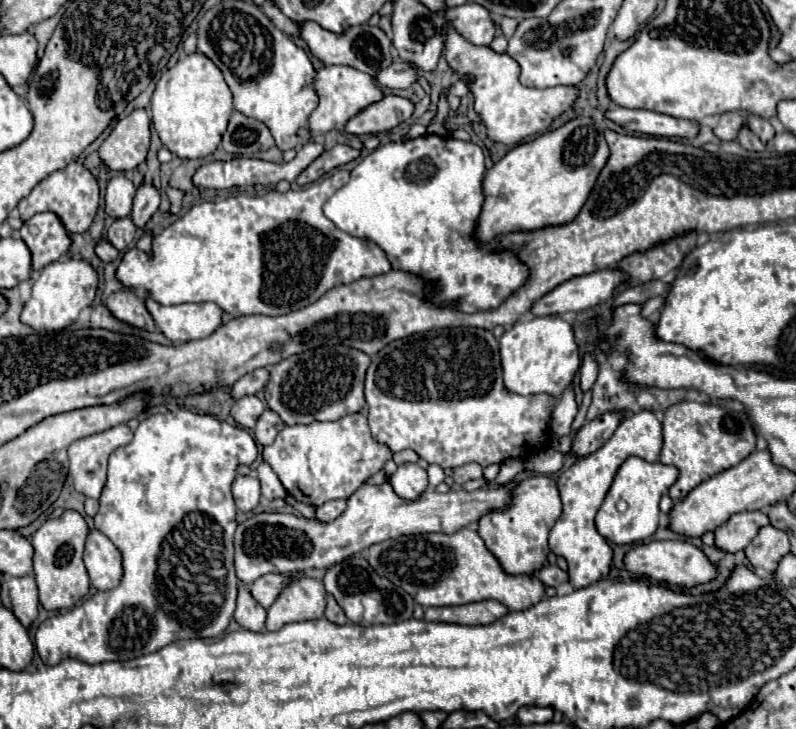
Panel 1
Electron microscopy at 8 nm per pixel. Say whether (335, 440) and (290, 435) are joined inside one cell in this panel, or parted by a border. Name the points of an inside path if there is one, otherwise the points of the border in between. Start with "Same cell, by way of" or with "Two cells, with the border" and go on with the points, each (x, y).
Same cell, by way of (312, 438)

